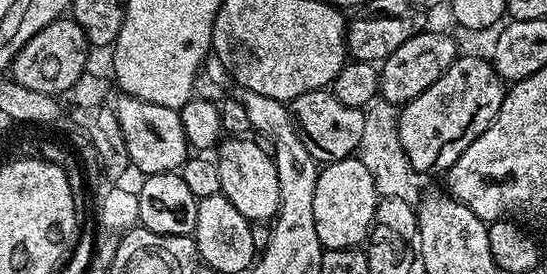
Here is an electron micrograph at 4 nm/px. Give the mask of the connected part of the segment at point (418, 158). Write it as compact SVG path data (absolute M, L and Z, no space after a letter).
M458 55L452 66L439 79L431 82L431 86L427 86L423 94L400 109L397 128L399 142L402 143L413 172L420 174L429 172L432 168L448 170L459 158L459 154L463 154L463 150L467 150L467 146L471 146L471 142L475 142L475 138L479 138L479 134L483 134L483 130L491 126L495 114L499 114L499 106L506 91L506 85L486 57L484 60L481 56Z

